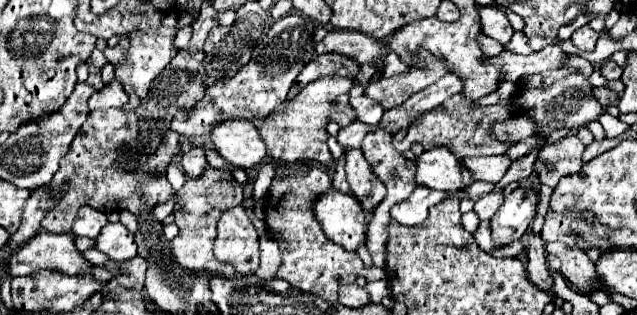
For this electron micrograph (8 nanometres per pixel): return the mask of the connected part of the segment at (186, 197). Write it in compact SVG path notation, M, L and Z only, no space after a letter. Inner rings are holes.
M205 169L201 177L187 179L185 185L179 189L175 201L175 223L179 227L179 235L171 241L173 245L173 257L177 263L189 271L201 271L207 269L209 273L221 275L221 277L233 277L235 271L229 267L229 263L221 263L213 253L213 241L217 237L217 221L223 211L229 207L237 207L243 203L243 189L233 179L233 173L227 169Z

